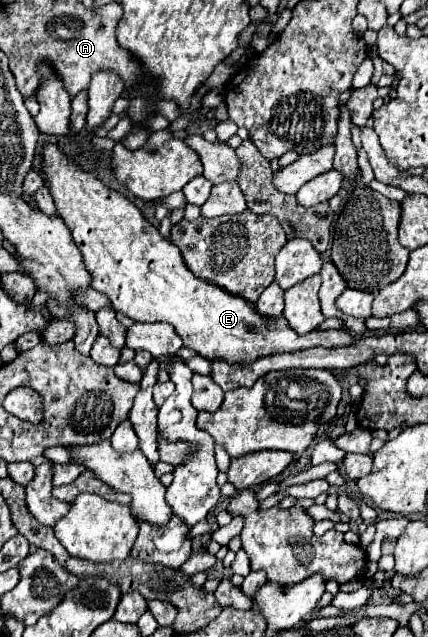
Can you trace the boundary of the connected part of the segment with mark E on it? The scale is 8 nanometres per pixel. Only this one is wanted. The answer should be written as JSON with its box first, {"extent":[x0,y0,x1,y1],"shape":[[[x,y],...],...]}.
{"extent":[42,143,356,363],"shape":[[[46,143],[42,157],[58,215],[64,219],[82,253],[84,265],[92,275],[92,287],[104,293],[116,311],[142,323],[170,323],[188,349],[194,349],[206,359],[226,359],[226,363],[254,363],[254,359],[262,355],[312,347],[348,347],[356,341],[344,329],[314,329],[306,335],[298,335],[284,317],[268,321],[264,315],[258,315],[242,295],[230,295],[230,291],[198,279],[186,267],[178,247],[166,241],[158,229],[142,217],[136,205],[102,185],[96,177],[84,173],[66,159],[56,145]]]}

